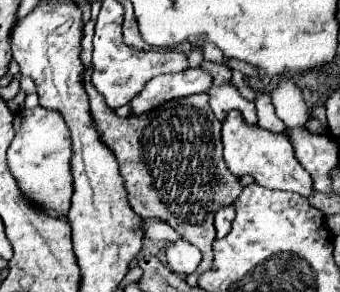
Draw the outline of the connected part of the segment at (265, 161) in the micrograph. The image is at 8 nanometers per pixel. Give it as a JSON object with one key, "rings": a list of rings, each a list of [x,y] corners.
{"rings":[[[230,111],[226,123],[222,125],[222,143],[224,143],[226,165],[234,175],[238,177],[252,175],[256,183],[266,189],[292,191],[302,197],[308,197],[314,191],[312,177],[294,157],[294,149],[286,135],[266,133],[266,129],[262,127],[248,127],[238,111]]]}

